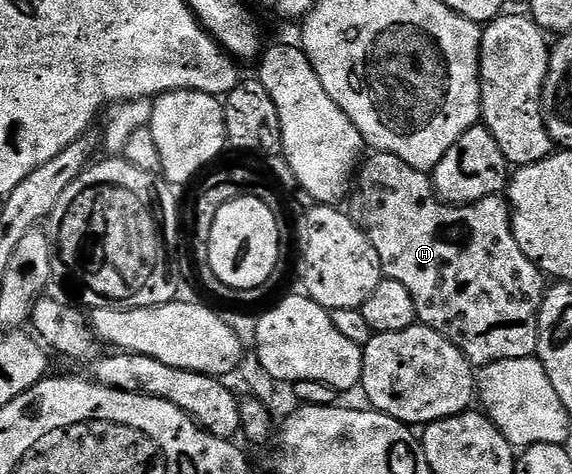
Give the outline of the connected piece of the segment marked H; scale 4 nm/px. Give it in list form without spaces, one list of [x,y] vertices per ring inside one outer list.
[[[379,151],[370,156],[370,159],[368,156],[360,164],[356,172],[355,182],[347,196],[347,214],[350,219],[357,222],[357,228],[368,237],[371,245],[375,245],[375,253],[379,253],[384,278],[399,281],[399,285],[405,286],[407,293],[411,293],[418,320],[432,331],[440,333],[444,339],[450,339],[473,365],[484,365],[504,359],[534,358],[537,353],[537,312],[541,309],[541,298],[545,295],[547,279],[543,272],[525,256],[523,249],[519,249],[519,241],[515,241],[515,233],[509,220],[508,202],[501,195],[489,195],[478,203],[450,205],[435,194],[432,178],[426,172],[416,171],[411,165],[407,165],[407,161],[386,151]]]

